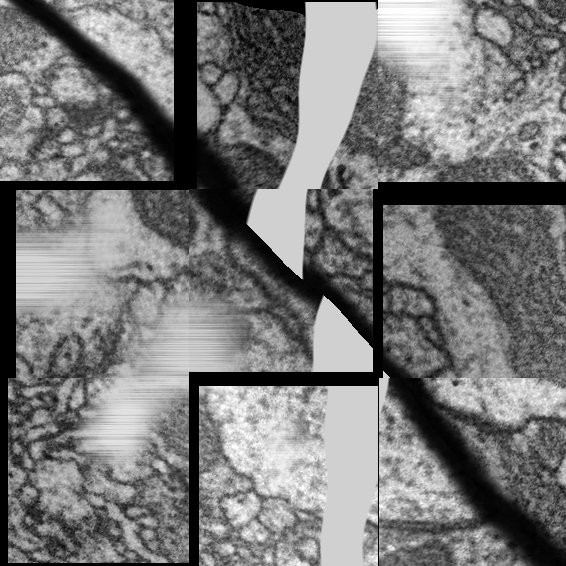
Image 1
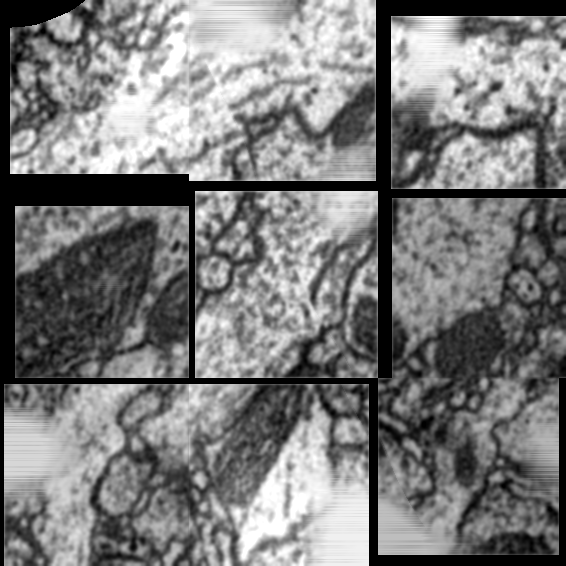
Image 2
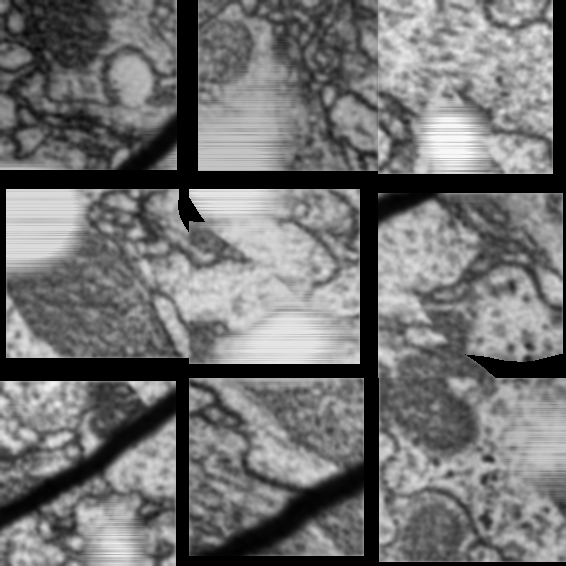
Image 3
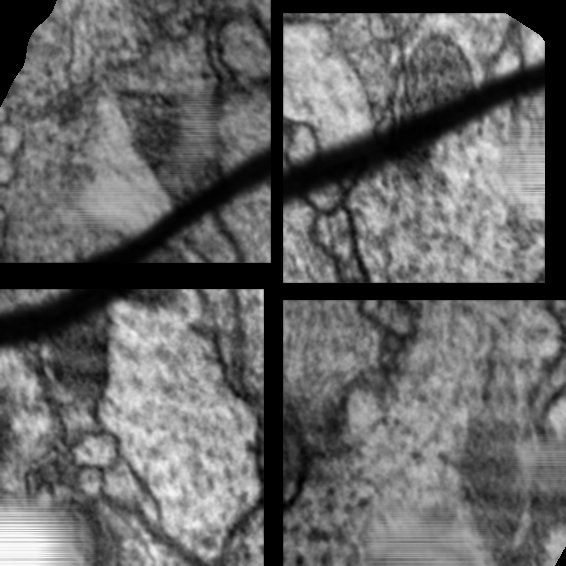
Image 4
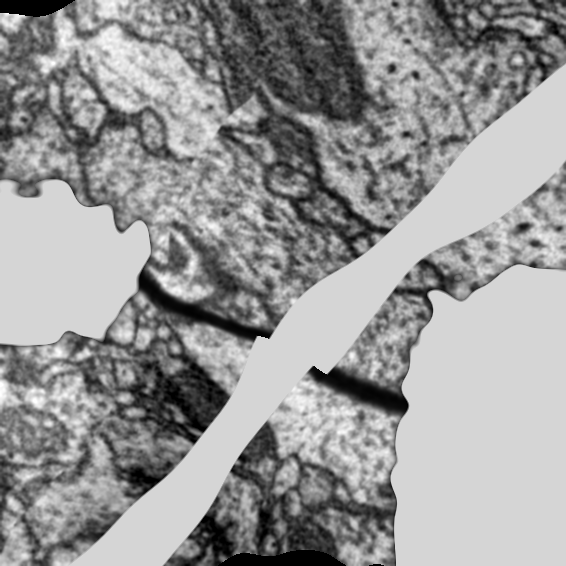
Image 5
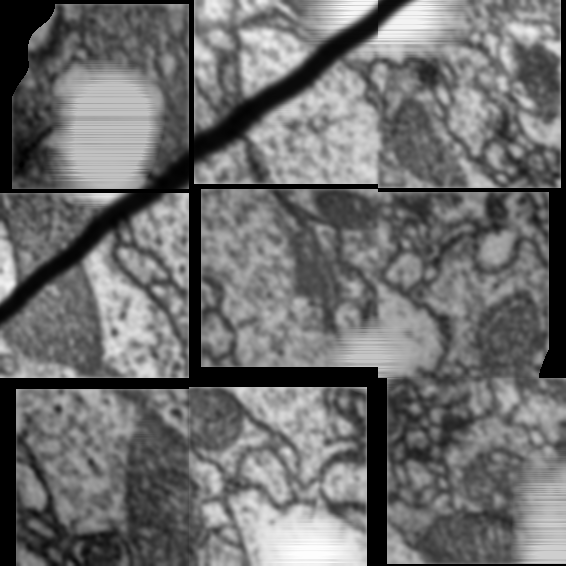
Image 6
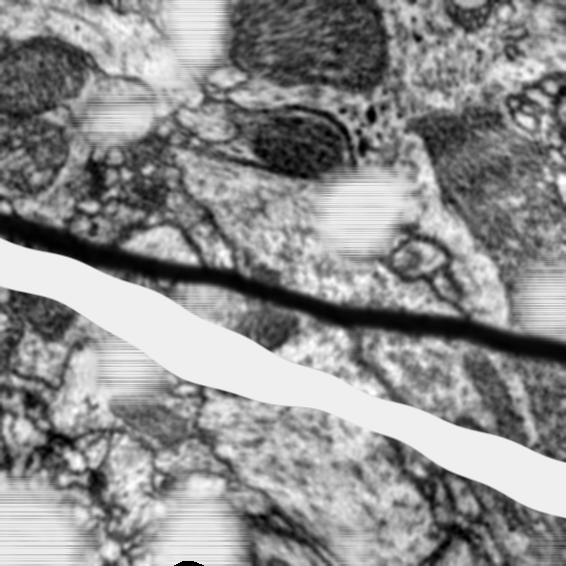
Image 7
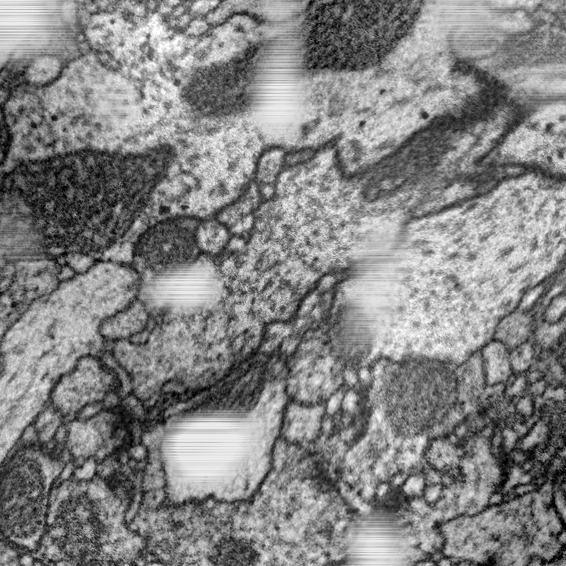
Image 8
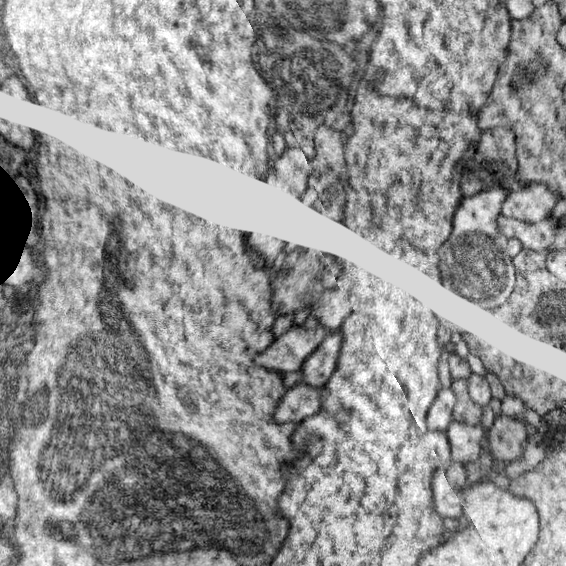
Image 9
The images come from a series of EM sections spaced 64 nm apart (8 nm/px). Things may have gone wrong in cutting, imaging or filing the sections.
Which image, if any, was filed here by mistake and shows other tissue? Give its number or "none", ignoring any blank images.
9

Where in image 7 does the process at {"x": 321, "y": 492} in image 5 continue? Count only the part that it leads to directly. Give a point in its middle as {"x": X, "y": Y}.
{"x": 247, "y": 500}

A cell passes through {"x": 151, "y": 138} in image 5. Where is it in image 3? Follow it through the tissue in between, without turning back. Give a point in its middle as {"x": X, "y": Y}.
{"x": 342, "y": 297}

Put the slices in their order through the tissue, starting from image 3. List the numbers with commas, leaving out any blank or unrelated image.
3, 7, 6, 1, 8, 2, 4, 5

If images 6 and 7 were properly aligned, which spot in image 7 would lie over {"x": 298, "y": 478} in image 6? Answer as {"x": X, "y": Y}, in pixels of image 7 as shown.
{"x": 178, "y": 133}

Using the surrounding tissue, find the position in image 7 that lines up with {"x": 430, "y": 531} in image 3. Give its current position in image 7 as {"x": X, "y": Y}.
{"x": 292, "y": 140}

